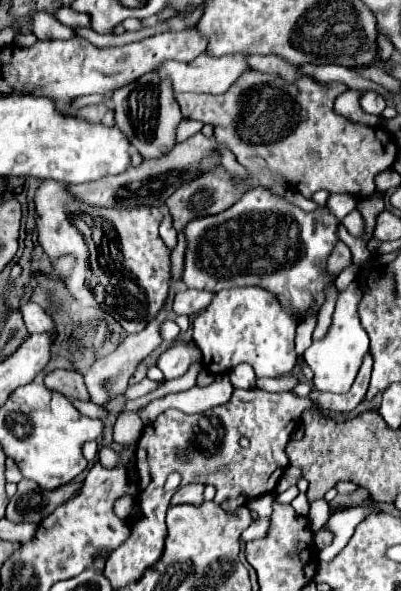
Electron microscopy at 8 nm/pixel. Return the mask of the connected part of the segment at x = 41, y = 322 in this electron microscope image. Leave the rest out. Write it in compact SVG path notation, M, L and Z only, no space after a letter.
M20 299L18 311L20 311L22 317L24 317L24 325L26 325L28 333L38 333L38 331L46 331L46 329L50 329L52 333L56 333L50 315L48 315L40 305L36 305L32 299L30 299L30 301Z

